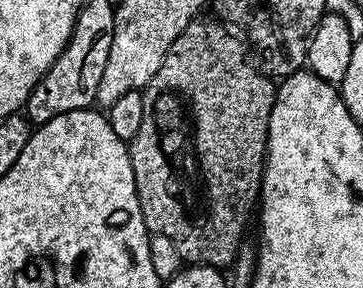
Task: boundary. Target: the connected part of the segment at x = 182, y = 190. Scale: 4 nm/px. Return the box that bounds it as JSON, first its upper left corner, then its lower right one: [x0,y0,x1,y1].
[128,18,276,269]

